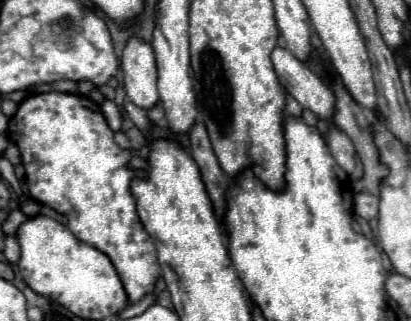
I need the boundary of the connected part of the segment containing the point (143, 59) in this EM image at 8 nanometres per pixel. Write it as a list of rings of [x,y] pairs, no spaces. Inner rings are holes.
[[[131,36],[121,56],[125,92],[139,108],[151,108],[159,100],[155,54],[149,42]]]

